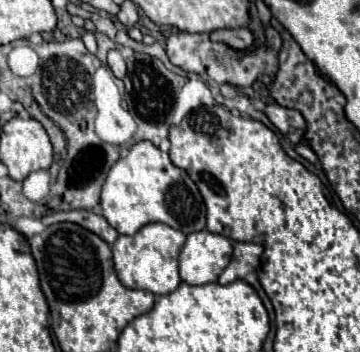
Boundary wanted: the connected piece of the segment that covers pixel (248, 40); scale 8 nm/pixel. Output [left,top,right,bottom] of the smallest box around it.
[210,27,252,49]

